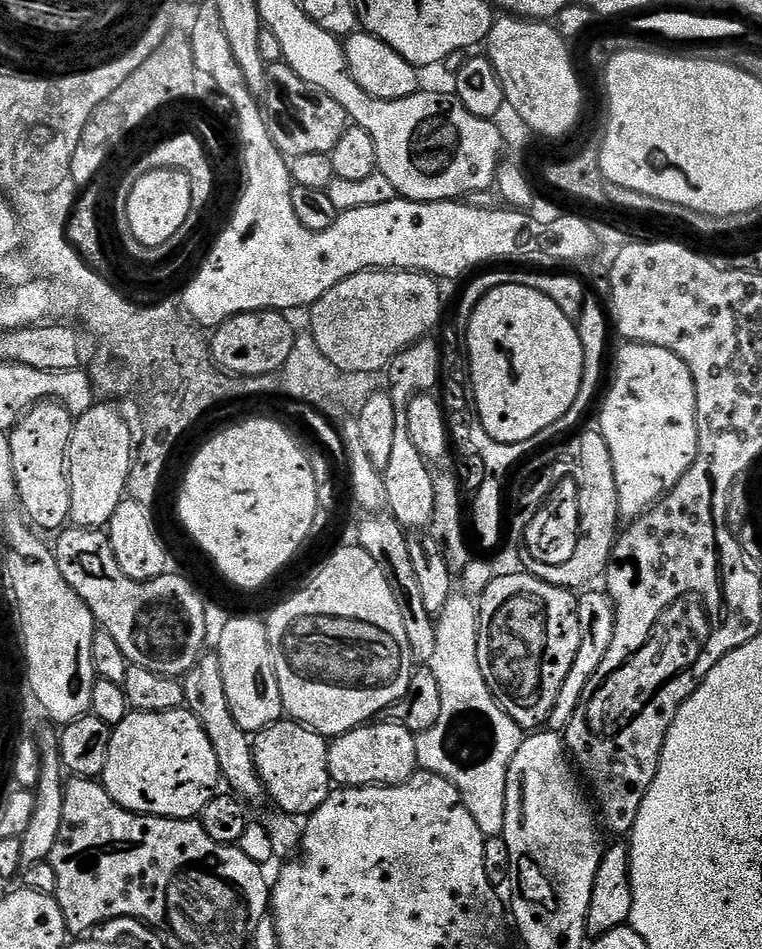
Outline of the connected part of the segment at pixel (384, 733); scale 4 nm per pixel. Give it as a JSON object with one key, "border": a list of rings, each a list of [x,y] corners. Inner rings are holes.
{"border":[[[369,722],[335,737],[328,745],[328,773],[341,788],[395,786],[417,775],[416,736],[391,722]]]}

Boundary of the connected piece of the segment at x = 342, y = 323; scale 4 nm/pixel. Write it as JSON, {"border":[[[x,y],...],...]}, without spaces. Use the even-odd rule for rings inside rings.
{"border":[[[373,270],[354,274],[334,290],[326,290],[322,298],[312,305],[310,335],[318,350],[340,368],[341,373],[383,373],[394,357],[412,344],[425,339],[440,320],[440,288],[433,277],[425,272],[381,272]]]}

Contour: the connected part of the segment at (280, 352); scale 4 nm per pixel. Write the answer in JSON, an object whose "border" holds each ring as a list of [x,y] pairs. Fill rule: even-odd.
{"border":[[[247,312],[232,316],[211,333],[210,355],[218,368],[234,376],[272,376],[279,373],[298,339],[293,321],[282,312]]]}

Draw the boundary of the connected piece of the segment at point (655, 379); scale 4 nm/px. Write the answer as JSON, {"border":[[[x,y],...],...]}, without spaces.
{"border":[[[625,345],[616,356],[616,377],[600,408],[598,431],[606,438],[614,461],[618,510],[625,521],[631,522],[678,486],[700,451],[694,378],[686,362],[662,346]]]}

